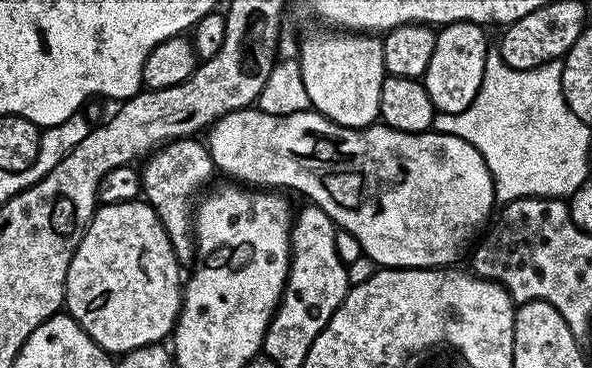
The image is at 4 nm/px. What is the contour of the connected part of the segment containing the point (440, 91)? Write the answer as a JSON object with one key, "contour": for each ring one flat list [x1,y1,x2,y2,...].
{"contour":[[453,22,436,33,436,48,432,48,432,60,428,60,426,74,420,80,439,114,464,112,482,87,486,67,486,34,477,22]]}

